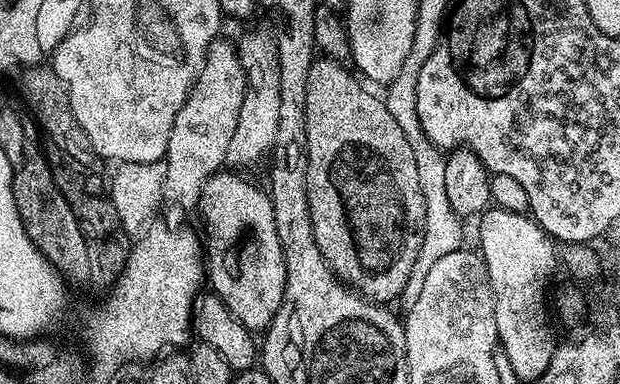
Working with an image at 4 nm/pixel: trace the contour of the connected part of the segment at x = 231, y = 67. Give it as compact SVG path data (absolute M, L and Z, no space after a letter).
M218 40L212 42L205 57L203 68L189 89L187 100L183 108L179 108L179 116L175 116L175 124L171 128L171 136L167 140L163 169L165 185L161 187L163 199L164 225L181 228L186 225L185 216L189 210L196 211L201 201L201 189L207 184L209 177L218 173L226 165L231 136L235 136L235 124L239 120L239 108L243 104L245 95L245 67L241 65L241 54L236 45Z

